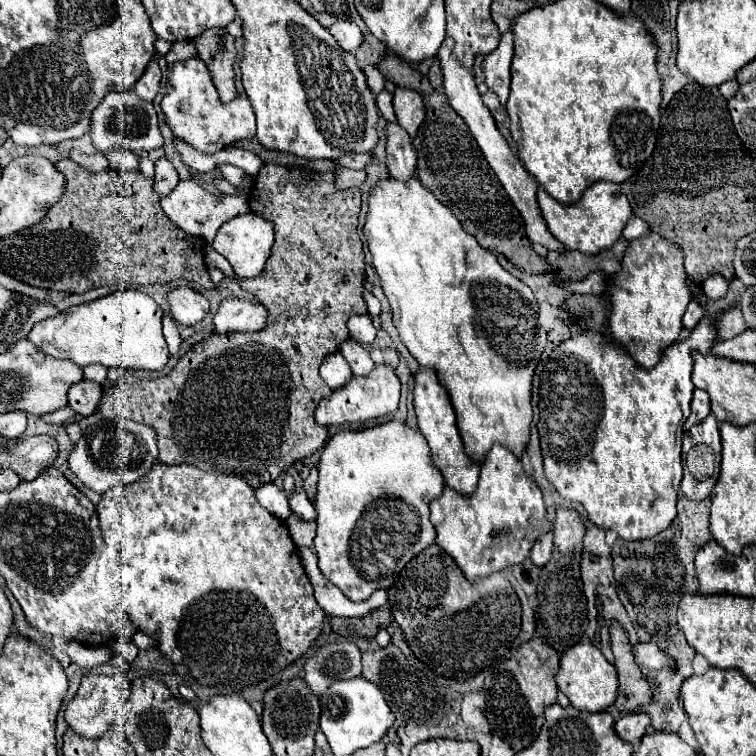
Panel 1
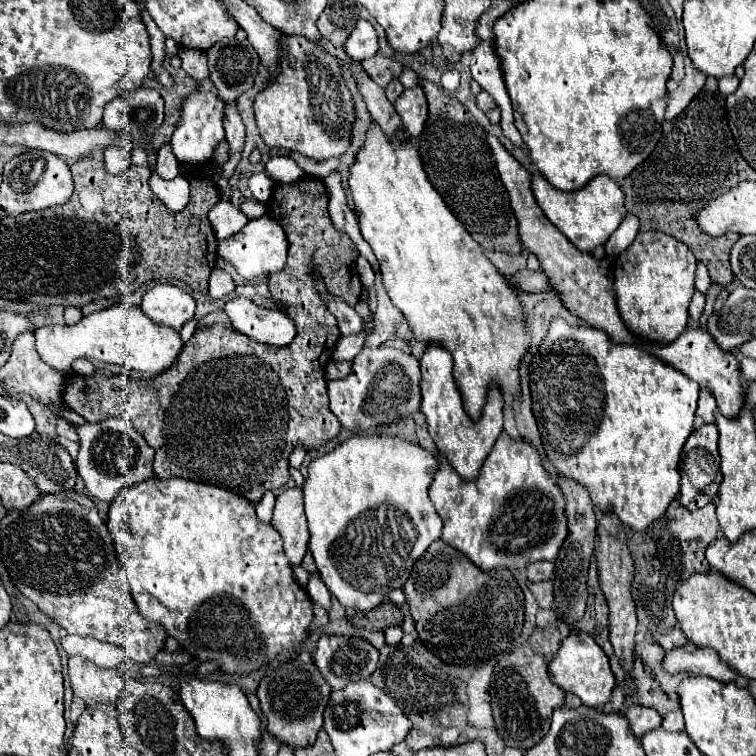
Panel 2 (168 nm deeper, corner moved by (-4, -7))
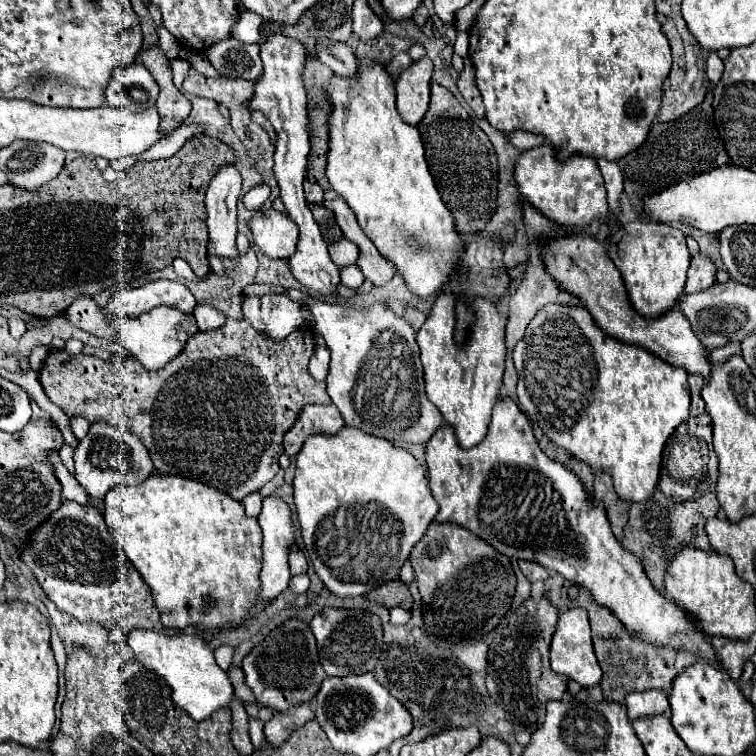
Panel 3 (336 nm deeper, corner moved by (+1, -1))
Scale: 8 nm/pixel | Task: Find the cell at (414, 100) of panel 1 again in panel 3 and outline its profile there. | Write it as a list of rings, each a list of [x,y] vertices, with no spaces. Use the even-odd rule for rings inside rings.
[[[425,55],[419,61],[413,61],[409,69],[399,75],[395,89],[397,89],[397,109],[409,125],[417,125],[429,107],[431,97],[431,75],[433,75],[433,61]]]

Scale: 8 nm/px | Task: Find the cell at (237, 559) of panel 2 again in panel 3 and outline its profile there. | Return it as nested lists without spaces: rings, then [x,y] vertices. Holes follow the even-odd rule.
[[[151,473],[143,483],[129,487],[129,485],[117,485],[113,487],[107,495],[105,495],[105,523],[109,533],[115,537],[115,541],[125,549],[127,557],[131,559],[131,563],[135,565],[135,569],[141,573],[143,581],[151,587],[151,593],[155,597],[157,609],[161,613],[163,625],[165,627],[177,627],[177,629],[185,629],[187,625],[197,625],[199,635],[203,637],[203,633],[211,627],[219,627],[219,629],[229,629],[229,627],[237,627],[245,621],[249,609],[255,605],[255,597],[259,591],[259,571],[261,571],[261,527],[257,523],[257,519],[251,519],[245,515],[243,505],[227,495],[223,495],[221,491],[215,491],[213,487],[207,487],[203,483],[195,483],[191,479],[183,479],[179,475],[161,475],[161,473]]]

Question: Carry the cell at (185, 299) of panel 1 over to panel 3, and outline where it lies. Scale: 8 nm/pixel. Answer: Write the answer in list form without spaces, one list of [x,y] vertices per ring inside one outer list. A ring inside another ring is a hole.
[[[153,281],[143,287],[119,289],[113,299],[105,305],[111,317],[139,317],[153,307],[171,305],[183,313],[193,313],[197,301],[183,283],[175,281]]]

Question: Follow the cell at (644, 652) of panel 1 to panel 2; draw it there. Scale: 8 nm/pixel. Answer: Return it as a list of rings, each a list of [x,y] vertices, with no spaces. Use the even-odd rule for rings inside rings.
[[[692,643],[688,647],[668,651],[664,655],[664,671],[668,671],[670,675],[678,675],[682,671],[686,671],[688,675],[706,675],[722,683],[736,679],[736,673],[720,661],[716,651],[700,649]]]

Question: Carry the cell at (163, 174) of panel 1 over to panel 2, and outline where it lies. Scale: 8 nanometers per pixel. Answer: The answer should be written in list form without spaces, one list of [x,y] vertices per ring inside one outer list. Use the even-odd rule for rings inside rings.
[[[162,145],[162,149],[158,151],[158,159],[156,159],[156,173],[162,179],[176,179],[180,175],[178,169],[178,159],[174,157],[174,153],[170,151],[170,145]]]

